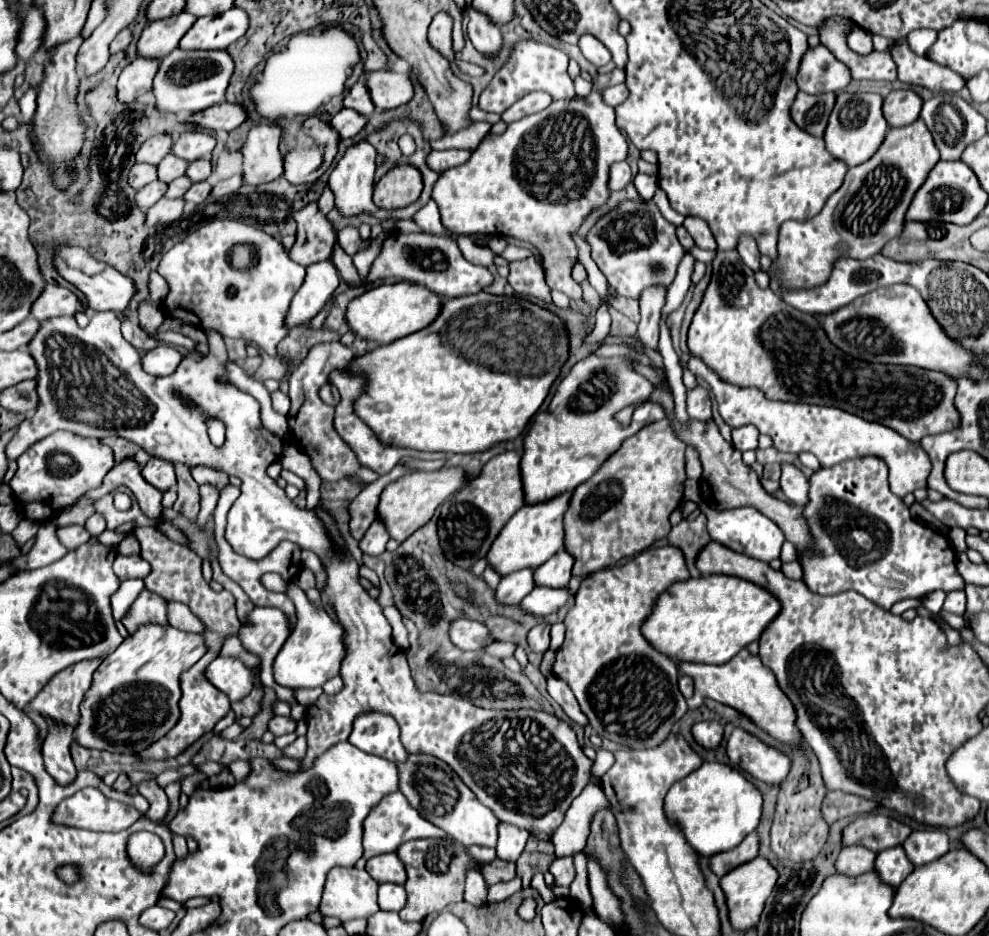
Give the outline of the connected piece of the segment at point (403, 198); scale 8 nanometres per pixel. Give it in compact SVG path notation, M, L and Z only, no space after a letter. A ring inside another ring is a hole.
M412 165L390 169L374 185L374 203L380 209L400 209L414 203L422 191L422 175Z

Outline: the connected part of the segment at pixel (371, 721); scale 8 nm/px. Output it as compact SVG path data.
M368 711L364 715L356 715L350 743L362 749L364 753L384 757L392 763L400 763L408 757L404 745L400 743L400 731L396 719L380 711Z

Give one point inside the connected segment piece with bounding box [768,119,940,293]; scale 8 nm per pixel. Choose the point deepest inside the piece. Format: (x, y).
(869, 209)

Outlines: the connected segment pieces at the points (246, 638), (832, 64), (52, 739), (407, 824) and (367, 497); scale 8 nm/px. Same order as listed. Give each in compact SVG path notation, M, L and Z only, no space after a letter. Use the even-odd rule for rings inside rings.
M254 607L254 609L248 613L248 619L240 625L238 639L240 639L240 643L242 643L250 653L254 653L254 655L258 655L258 657L262 659L262 665L260 665L260 679L262 679L262 685L264 685L264 687L272 687L279 701L288 702L292 707L292 718L298 721L306 716L307 708L299 705L296 700L292 700L295 699L293 691L278 685L278 683L274 681L274 675L272 675L272 663L274 663L276 655L280 653L280 647L284 645L284 641L286 641L286 637L288 637L288 621L286 621L284 617L286 617L286 615L284 615L280 609L272 609L272 607Z
M818 45L814 49L810 47L804 53L796 81L800 91L820 95L828 91L834 93L844 91L846 85L852 81L852 77L844 63L840 63L824 45Z
M48 723L48 737L42 747L44 767L60 785L68 785L76 779L76 767L70 757L70 745L74 743L74 731L68 725Z
M394 791L386 795L376 807L372 807L368 817L364 819L364 857L370 859L380 853L390 853L396 851L400 843L424 837L448 837L448 835L434 823L428 823L416 809L412 809L408 799L400 791Z
M396 465L392 473L380 477L378 481L374 481L372 485L366 485L358 497L352 501L350 505L350 531L354 539L362 539L366 529L372 525L372 519L378 517L378 503L380 503L380 493L384 491L384 487L388 483L392 483L394 479L400 479L404 475L408 475L410 471L402 465Z

